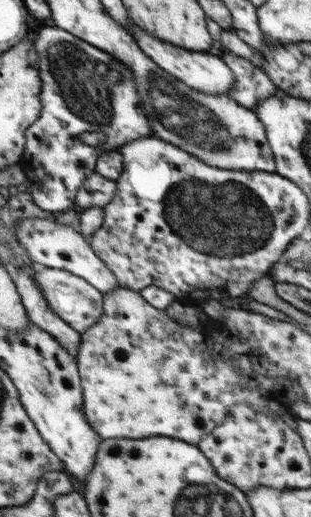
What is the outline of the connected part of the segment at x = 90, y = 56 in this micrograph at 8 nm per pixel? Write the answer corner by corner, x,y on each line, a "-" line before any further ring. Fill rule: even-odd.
40,26
31,35
33,47
38,47
38,55
42,55
42,87
41,87
41,105
40,118
37,122
34,122
25,131
25,149
17,161
17,165
24,171
26,177
26,183
29,184
29,191
32,195
32,199
36,204
36,207
42,211
58,212
70,209
76,203
76,195
78,189
81,189
86,177
94,173
96,169
96,161
101,151
112,151
118,149
122,145
126,145
126,142
134,141
135,139
142,138
144,136
153,135
153,128
150,127
148,121
148,115
144,107
141,107
141,97
137,93
137,81
134,80
134,75
130,75
130,69
124,67
114,60
112,56
102,52
101,49
93,47
92,45
81,41
77,36
70,34
70,32
57,28
56,26
-
83,131
95,131
104,133
106,140
103,144
90,146
80,141
78,135

